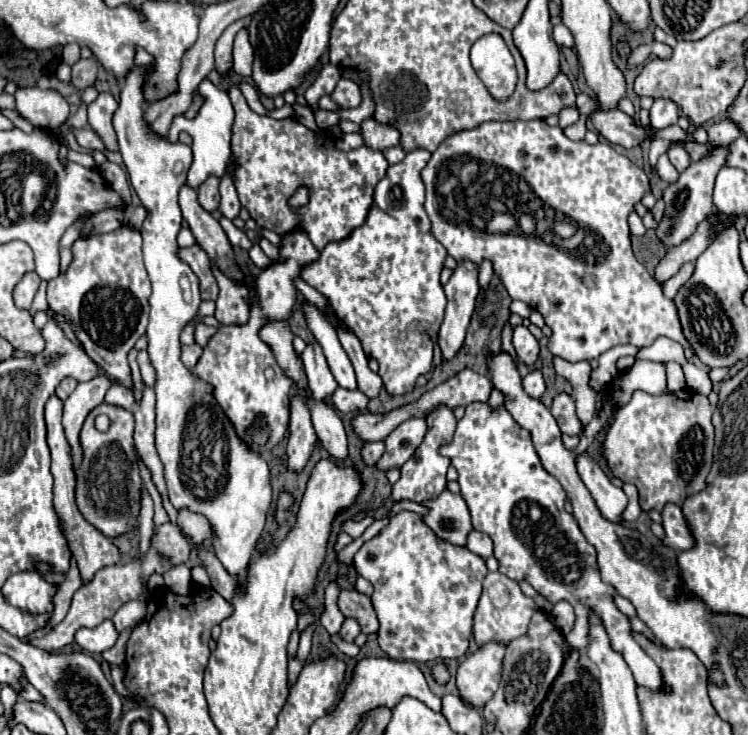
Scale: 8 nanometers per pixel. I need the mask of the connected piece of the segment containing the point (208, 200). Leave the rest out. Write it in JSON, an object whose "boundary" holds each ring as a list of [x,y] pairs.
{"boundary":[[[211,176],[205,184],[201,184],[197,188],[197,200],[203,206],[203,210],[207,210],[207,212],[217,210],[219,208],[219,200],[221,200],[219,198],[219,178]]]}

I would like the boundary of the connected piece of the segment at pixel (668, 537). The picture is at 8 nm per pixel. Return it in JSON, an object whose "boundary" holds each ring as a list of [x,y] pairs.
{"boundary":[[[665,504],[661,516],[663,516],[661,524],[665,530],[665,538],[661,542],[677,552],[689,550],[693,546],[693,540],[689,540],[689,528],[685,528],[685,518],[681,516],[681,508],[677,504]]]}

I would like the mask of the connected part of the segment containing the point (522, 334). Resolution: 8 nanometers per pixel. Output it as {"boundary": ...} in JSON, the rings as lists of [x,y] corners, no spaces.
{"boundary":[[[519,324],[513,330],[513,346],[515,346],[517,358],[521,362],[525,362],[529,368],[533,368],[539,358],[539,344],[537,344],[535,336],[523,324]]]}

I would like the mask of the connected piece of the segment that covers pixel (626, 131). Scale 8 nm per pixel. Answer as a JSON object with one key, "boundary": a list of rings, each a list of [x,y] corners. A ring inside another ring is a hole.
{"boundary":[[[595,110],[589,114],[595,130],[605,136],[611,144],[619,144],[623,148],[637,146],[643,138],[649,138],[645,126],[635,126],[633,118],[623,114],[621,110]]]}

